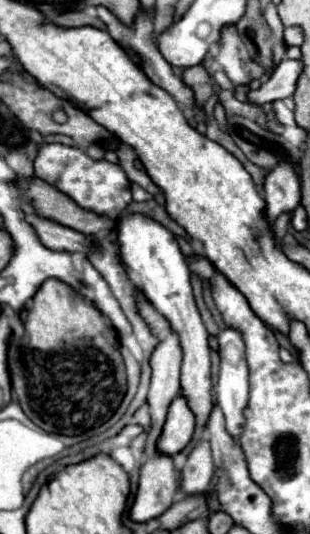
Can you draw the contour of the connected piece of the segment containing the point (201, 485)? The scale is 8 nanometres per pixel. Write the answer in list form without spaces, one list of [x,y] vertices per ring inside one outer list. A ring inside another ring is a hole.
[[[201,439],[197,447],[189,453],[189,459],[183,467],[183,481],[181,487],[187,495],[195,495],[201,491],[207,491],[211,477],[213,477],[215,465],[211,457],[211,447],[207,439]]]

